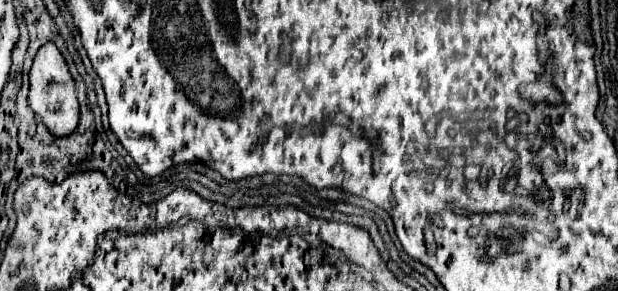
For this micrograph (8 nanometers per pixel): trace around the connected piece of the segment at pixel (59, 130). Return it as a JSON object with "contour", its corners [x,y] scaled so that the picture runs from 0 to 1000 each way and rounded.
{"contour":[[[74,144],[52,220],[49,241],[49,309],[45,309],[45,371],[68,412],[68,426],[91,471],[110,467],[126,430],[129,364],[123,337],[120,275],[110,247],[110,227],[84,144]]]}

